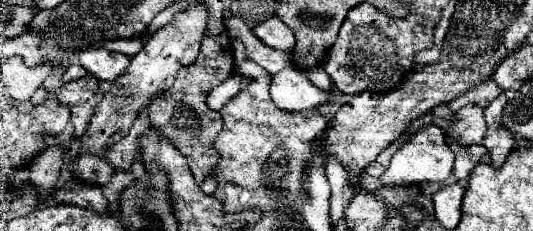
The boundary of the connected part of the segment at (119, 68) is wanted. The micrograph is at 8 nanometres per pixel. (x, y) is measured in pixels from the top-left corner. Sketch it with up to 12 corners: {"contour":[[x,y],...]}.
{"contour":[[104,48],[82,50],[88,74],[114,82],[130,58]]}

